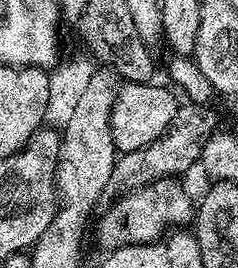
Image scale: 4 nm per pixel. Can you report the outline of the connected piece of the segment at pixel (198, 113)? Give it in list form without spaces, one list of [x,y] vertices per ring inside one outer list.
[[[192,101],[184,102],[177,108],[171,125],[150,145],[143,149],[118,154],[115,158],[111,176],[102,191],[100,202],[109,205],[141,186],[147,186],[157,180],[180,176],[200,162],[203,146],[214,130],[213,115],[209,107]]]

